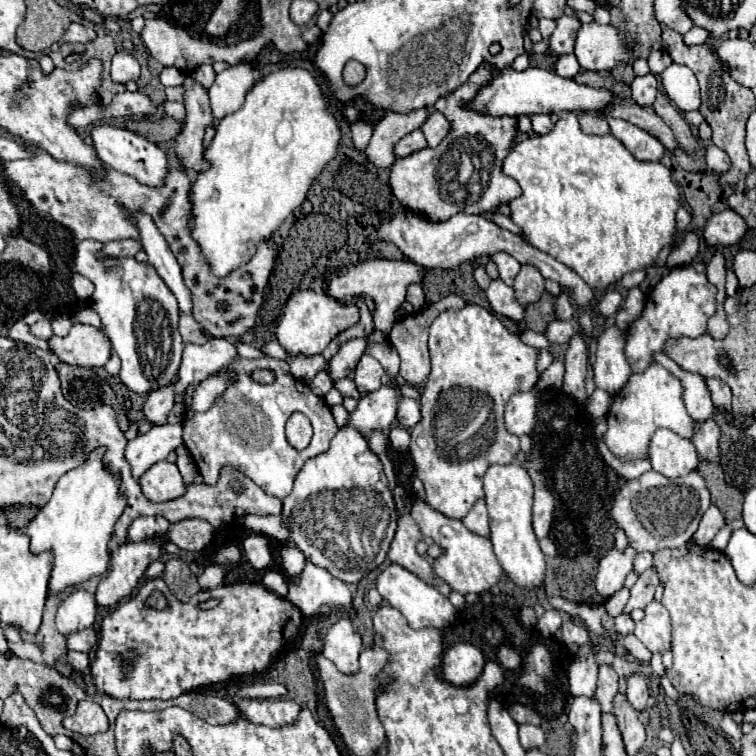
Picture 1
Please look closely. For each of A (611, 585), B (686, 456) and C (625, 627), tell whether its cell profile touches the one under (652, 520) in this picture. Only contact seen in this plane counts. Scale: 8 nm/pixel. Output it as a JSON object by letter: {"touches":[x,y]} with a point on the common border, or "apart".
{"A":{"touches":[632,548]},"B":{"touches":[670,477]},"C":"apart"}

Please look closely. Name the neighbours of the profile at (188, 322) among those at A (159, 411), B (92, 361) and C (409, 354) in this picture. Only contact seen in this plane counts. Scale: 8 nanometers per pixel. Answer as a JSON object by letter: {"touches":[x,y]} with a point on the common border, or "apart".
{"A":"apart","B":"apart","C":"apart"}

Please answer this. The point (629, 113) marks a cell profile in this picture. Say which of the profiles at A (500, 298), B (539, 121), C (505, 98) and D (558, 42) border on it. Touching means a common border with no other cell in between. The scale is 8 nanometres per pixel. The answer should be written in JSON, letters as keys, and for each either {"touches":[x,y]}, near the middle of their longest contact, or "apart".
{"A":"apart","B":"apart","C":{"touches":[607,105]},"D":"apart"}

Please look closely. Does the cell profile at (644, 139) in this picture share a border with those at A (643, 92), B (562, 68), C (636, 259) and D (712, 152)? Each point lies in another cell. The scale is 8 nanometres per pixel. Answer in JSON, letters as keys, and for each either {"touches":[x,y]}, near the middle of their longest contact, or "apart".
{"A":"apart","B":"apart","C":{"touches":[630,151]},"D":"apart"}

